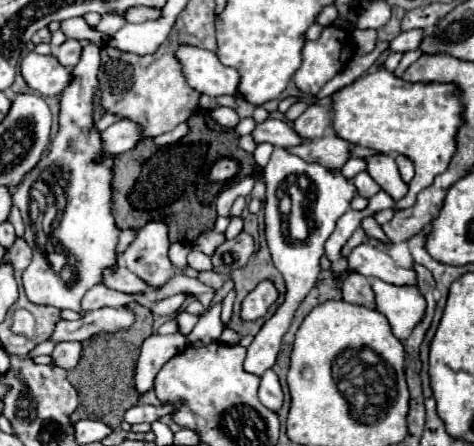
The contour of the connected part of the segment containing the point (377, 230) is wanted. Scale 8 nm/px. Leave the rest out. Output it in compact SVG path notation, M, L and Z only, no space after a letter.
M366 217L366 219L362 221L362 229L366 231L368 239L372 239L372 241L380 241L380 243L390 245L390 239L384 235L382 227L380 227L380 225L374 221L374 217Z

